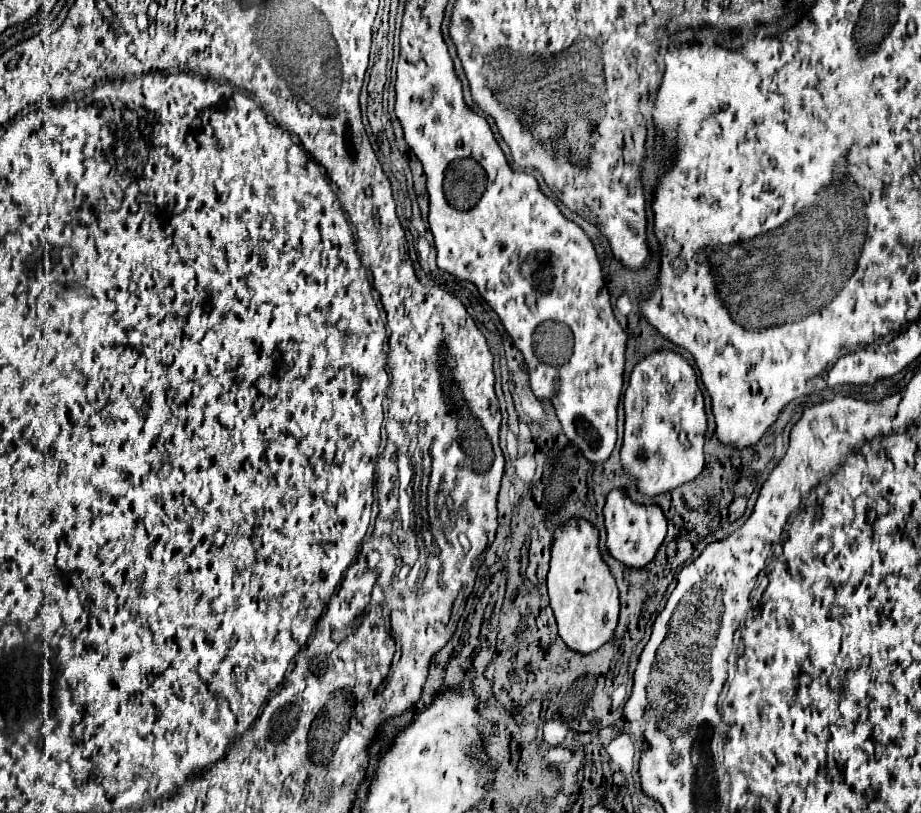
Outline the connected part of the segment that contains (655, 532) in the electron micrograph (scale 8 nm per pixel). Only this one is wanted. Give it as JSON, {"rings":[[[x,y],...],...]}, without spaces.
{"rings":[[[613,488],[607,494],[603,516],[605,516],[605,526],[607,526],[607,546],[617,560],[621,560],[627,566],[641,568],[641,566],[647,566],[655,558],[667,534],[667,518],[659,504],[655,502],[635,504],[627,496],[625,488]]]}

